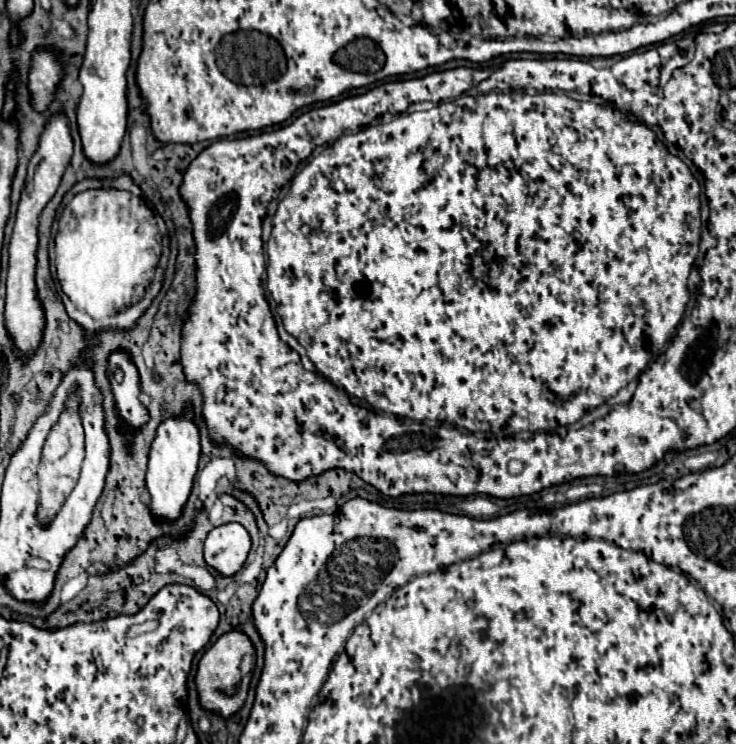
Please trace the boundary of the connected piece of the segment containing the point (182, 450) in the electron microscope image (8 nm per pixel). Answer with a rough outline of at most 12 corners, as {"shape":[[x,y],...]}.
{"shape":[[192,411],[160,423],[146,489],[156,523],[174,523],[200,459]]}

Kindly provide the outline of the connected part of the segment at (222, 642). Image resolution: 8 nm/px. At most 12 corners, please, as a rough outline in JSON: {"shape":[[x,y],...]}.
{"shape":[[240,631],[200,659],[200,707],[232,717],[246,701],[240,661],[254,653]]}

